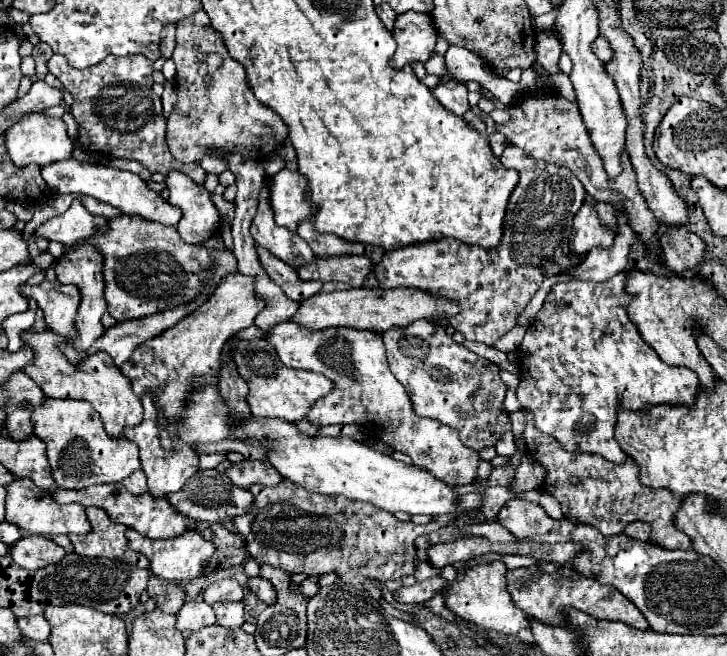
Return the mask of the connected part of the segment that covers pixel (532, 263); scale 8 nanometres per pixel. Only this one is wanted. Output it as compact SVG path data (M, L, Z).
M512 144L506 146L500 162L520 174L508 198L500 246L483 248L442 238L386 252L380 264L374 266L380 288L420 288L432 292L432 296L456 300L460 304L460 316L452 316L448 320L450 326L462 332L466 340L484 344L494 344L494 340L516 326L516 316L538 292L544 278L576 268L582 260L570 248L572 220L586 196L580 180L568 168L540 162Z

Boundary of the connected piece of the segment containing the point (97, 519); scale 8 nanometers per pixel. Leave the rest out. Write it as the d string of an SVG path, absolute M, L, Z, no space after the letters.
M96 506L86 508L86 516L90 520L92 530L84 536L76 536L76 534L68 536L76 554L88 558L98 558L98 556L112 560L120 558L138 568L148 568L146 556L128 548L128 540L124 536L124 532L128 530L126 526L110 522L108 514Z

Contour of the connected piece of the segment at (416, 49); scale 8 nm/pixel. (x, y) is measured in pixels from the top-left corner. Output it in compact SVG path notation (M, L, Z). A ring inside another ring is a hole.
M404 12L396 18L394 38L398 48L390 60L390 66L400 70L406 64L426 62L434 54L436 46L436 28L428 14L422 12Z

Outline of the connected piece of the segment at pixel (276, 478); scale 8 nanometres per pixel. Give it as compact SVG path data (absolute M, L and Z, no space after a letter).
M242 460L238 464L232 464L232 468L226 470L226 476L232 480L232 484L242 488L250 488L254 484L276 486L282 482L276 468L272 468L272 464L264 460Z

